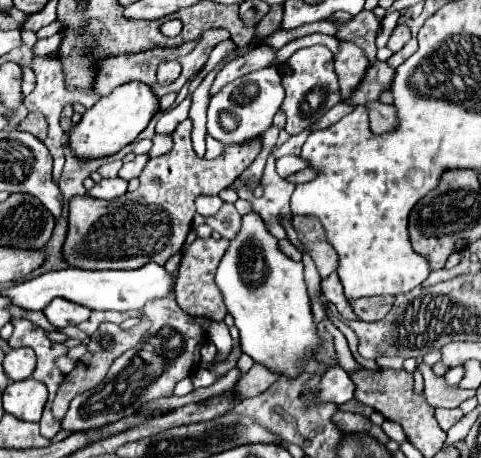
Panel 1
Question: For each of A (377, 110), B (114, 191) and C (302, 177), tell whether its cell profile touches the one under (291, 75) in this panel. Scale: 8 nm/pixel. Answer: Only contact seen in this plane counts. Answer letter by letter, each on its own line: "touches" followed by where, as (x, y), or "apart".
A: apart
B: apart
C: apart

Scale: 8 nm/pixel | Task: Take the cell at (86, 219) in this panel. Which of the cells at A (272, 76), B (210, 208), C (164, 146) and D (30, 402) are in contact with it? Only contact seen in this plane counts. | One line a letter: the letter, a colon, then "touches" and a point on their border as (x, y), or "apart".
A: touches (242, 143)
B: touches (199, 196)
C: touches (168, 151)
D: apart

